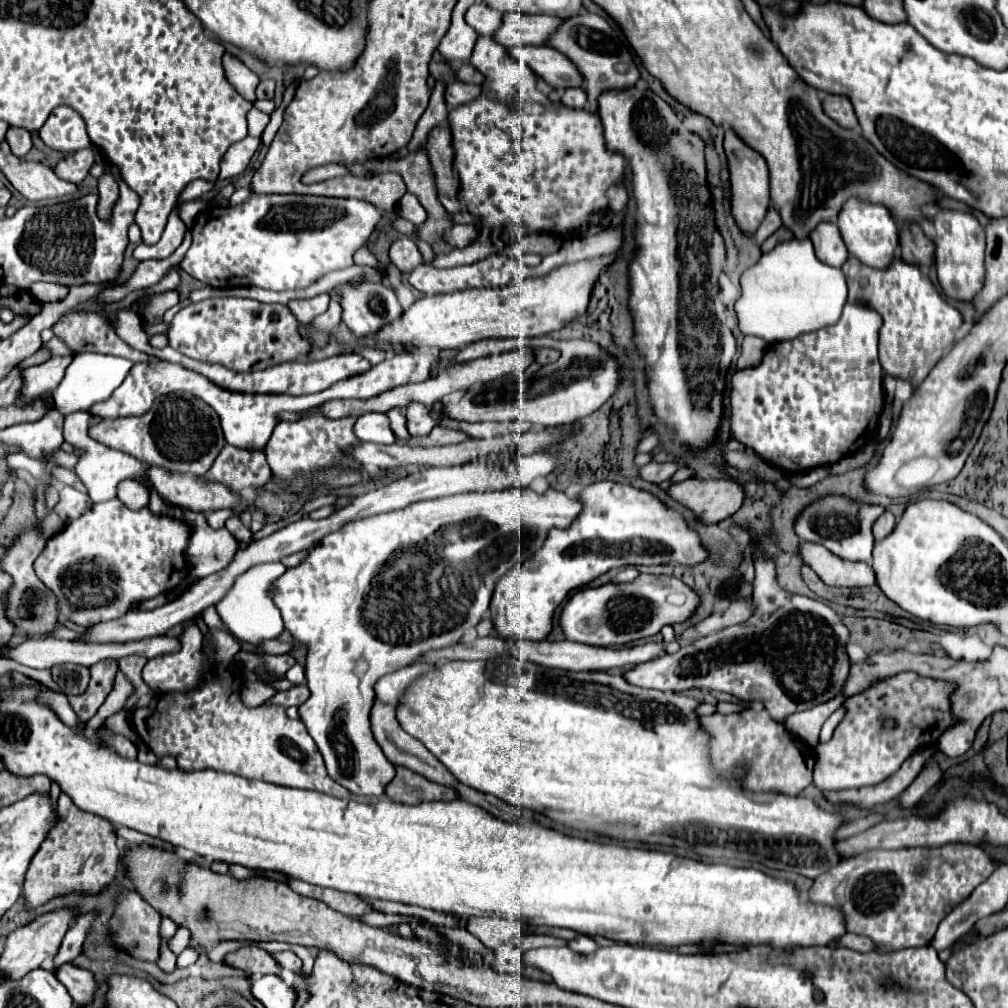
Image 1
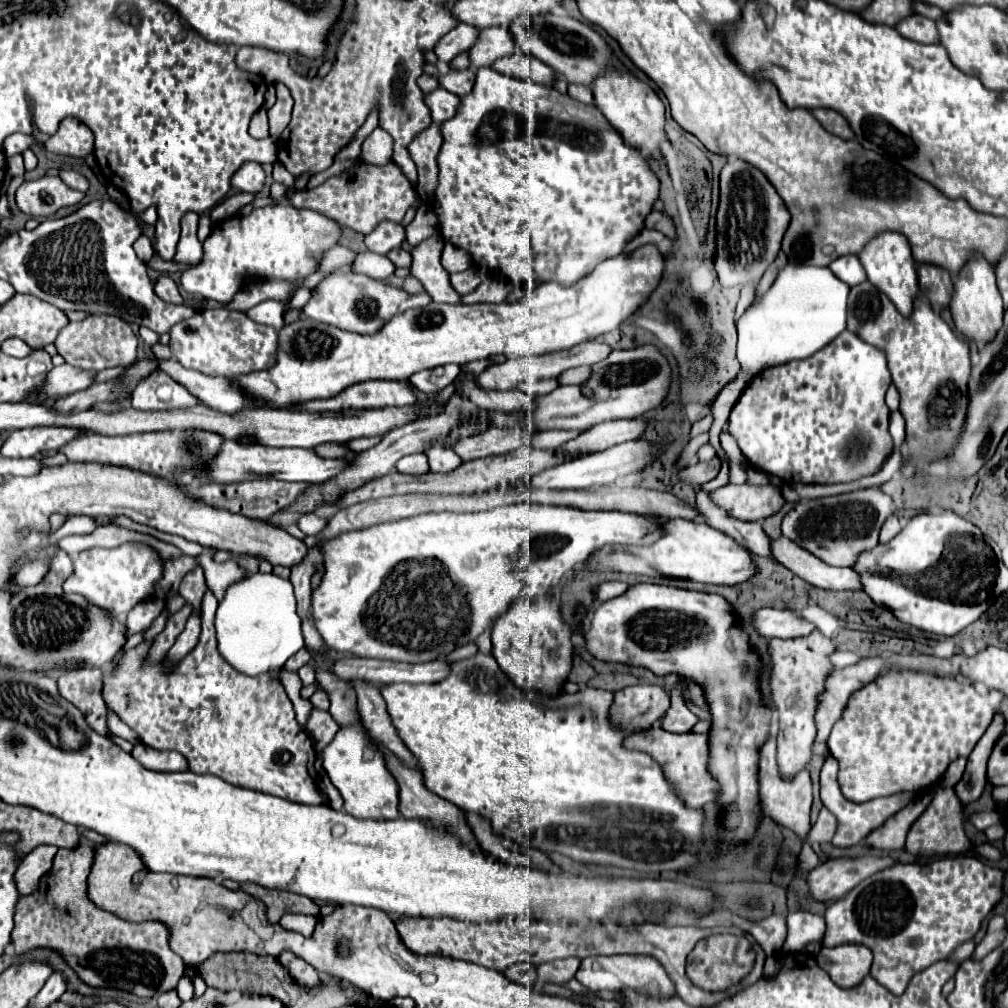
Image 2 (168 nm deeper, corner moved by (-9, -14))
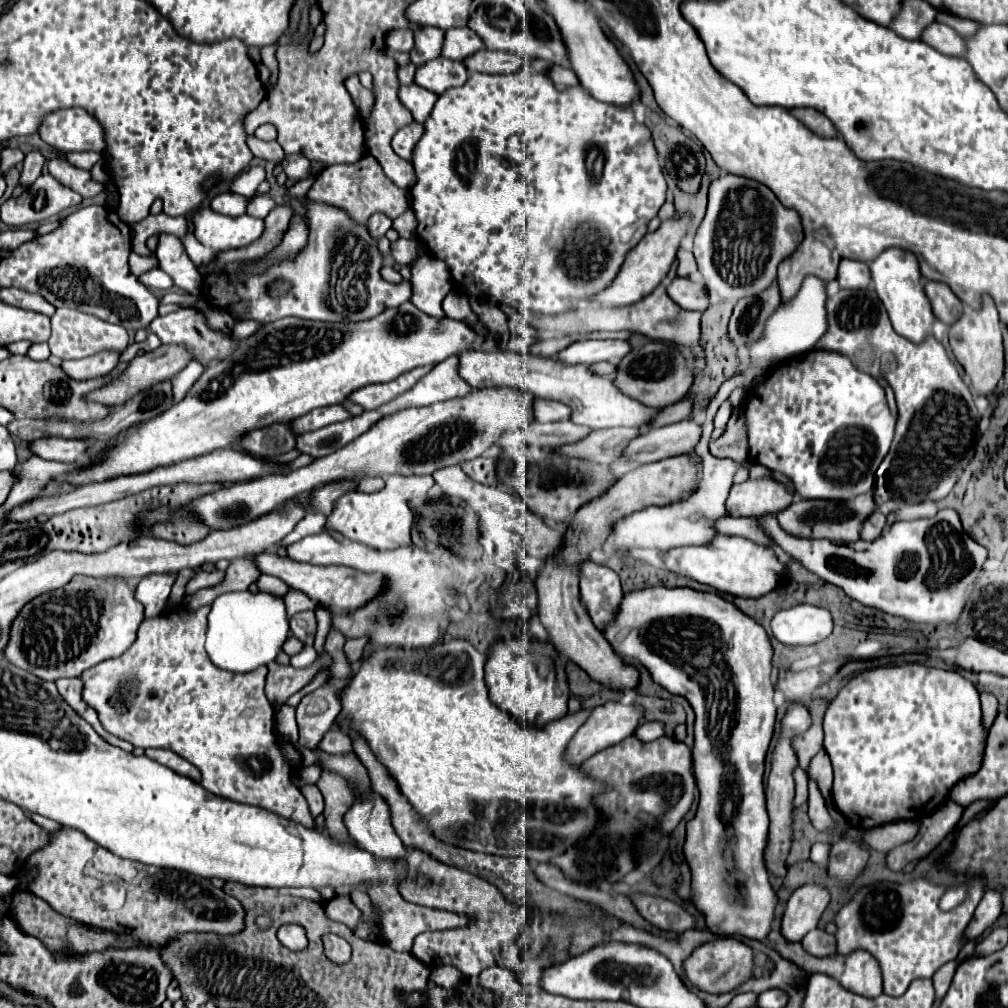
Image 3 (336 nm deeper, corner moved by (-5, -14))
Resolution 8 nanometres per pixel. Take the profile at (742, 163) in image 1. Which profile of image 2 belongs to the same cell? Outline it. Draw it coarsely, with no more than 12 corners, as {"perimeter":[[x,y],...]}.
{"perimeter":[[738,158],[720,172],[722,286],[758,284],[790,212]]}

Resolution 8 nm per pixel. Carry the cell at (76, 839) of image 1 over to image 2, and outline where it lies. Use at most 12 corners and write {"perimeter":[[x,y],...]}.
{"perimeter":[[94,848],[58,850],[16,904],[16,954],[56,950],[92,988],[152,998],[184,960],[160,922],[86,898]]}

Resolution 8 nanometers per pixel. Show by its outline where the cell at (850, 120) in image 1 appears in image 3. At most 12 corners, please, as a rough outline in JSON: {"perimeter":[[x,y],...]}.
{"perimeter":[[794,108],[790,114],[814,134],[838,136],[836,126],[814,108]]}

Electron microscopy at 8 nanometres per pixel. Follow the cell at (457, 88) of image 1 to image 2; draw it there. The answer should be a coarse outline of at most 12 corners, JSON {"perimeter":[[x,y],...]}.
{"perimeter":[[444,88],[424,94],[432,122],[456,114],[460,98]]}

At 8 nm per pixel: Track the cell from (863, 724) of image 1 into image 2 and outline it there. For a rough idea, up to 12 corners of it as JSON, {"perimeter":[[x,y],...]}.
{"perimeter":[[914,670],[850,696],[827,740],[844,798],[922,794],[994,712]]}

